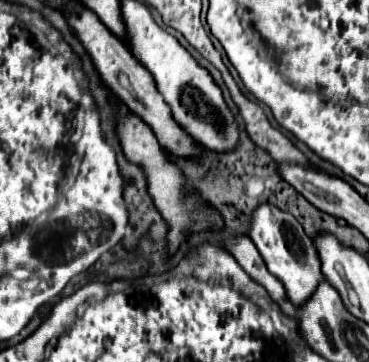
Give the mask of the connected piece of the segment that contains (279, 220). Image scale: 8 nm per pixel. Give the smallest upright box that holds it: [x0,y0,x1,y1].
[250,204,324,304]

